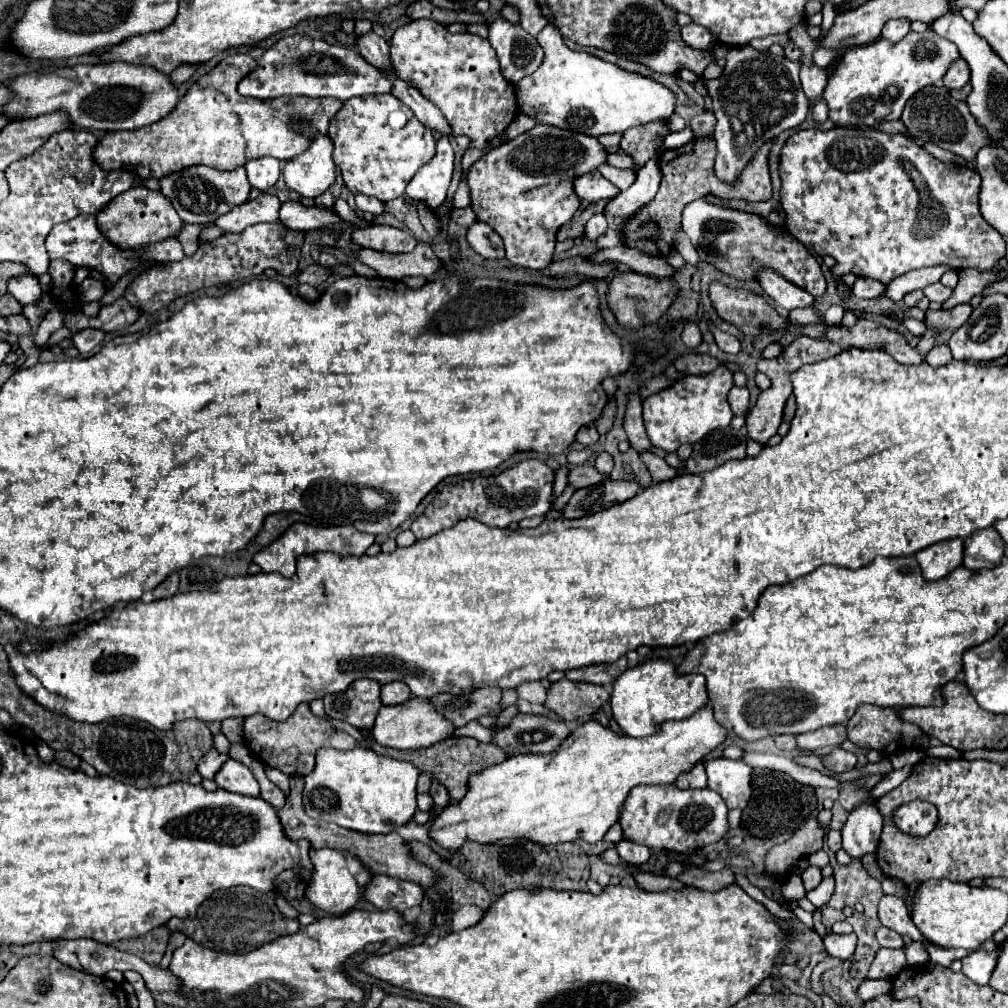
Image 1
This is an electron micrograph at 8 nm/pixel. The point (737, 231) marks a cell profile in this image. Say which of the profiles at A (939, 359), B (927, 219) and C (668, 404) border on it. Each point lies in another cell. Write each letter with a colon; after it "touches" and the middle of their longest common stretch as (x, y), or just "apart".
A: apart
B: touches (799, 241)
C: apart

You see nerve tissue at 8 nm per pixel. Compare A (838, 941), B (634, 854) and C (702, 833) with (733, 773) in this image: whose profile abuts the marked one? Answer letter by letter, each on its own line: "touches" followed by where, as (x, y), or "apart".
A: apart
B: apart
C: touches (720, 796)

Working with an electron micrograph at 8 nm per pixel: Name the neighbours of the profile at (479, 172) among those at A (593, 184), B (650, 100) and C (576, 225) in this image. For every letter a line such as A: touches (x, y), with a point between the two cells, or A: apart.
A: touches (576, 178)
B: touches (567, 129)
C: touches (569, 221)

